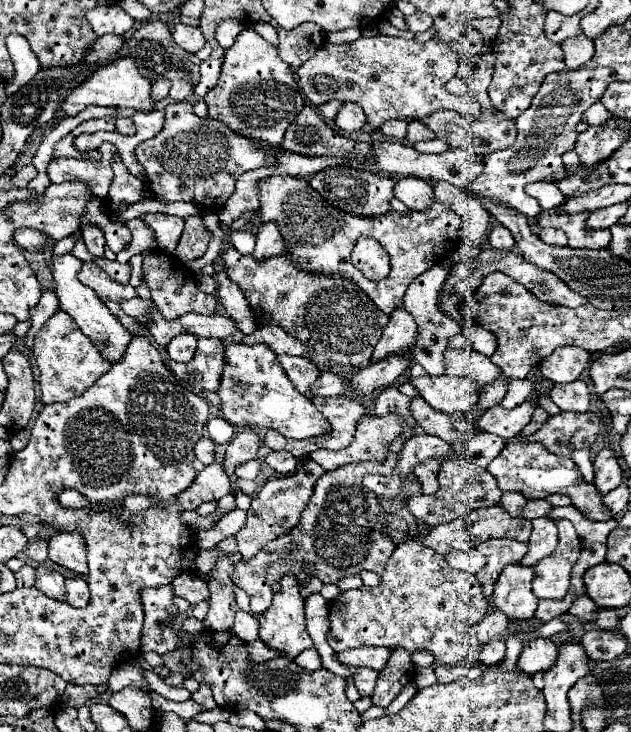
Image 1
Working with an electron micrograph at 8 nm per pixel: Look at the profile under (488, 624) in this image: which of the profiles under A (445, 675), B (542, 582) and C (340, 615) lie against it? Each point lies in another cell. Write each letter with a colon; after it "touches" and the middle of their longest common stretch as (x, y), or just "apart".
A: apart
B: apart
C: touches (478, 623)

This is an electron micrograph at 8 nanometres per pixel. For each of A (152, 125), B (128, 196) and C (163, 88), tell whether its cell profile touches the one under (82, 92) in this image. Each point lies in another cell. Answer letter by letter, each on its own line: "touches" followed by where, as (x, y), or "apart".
A: touches (145, 111)
B: apart
C: touches (151, 94)

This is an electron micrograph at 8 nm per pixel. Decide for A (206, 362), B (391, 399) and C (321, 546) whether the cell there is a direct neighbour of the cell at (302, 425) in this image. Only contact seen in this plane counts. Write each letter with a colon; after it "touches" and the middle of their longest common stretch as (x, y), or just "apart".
A: touches (221, 370)
B: apart
C: apart

